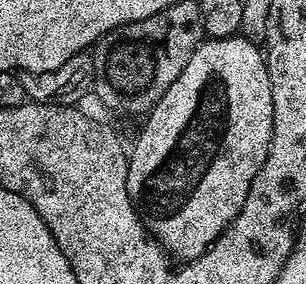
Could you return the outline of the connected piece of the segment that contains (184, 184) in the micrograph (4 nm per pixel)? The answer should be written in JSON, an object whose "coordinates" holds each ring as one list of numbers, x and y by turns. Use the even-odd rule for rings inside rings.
{"coordinates":[[241,34,219,40,203,39,192,54,192,58,188,58,188,66,184,66,180,78,176,78,176,82,172,82,172,86,168,86,164,98,160,98,160,102,156,102,156,106,150,109,143,120,146,121,143,122,142,129,139,130,138,137,134,140,134,149,131,147,128,152,130,165,126,171,126,189,130,195,130,201,134,203,134,208,142,217,142,222,150,231,151,236,166,249,173,259,175,256,175,261,195,260,197,256,203,256,207,248,212,247,218,241,221,232,230,227,236,214,240,214,240,210,248,198,248,186,252,182,252,178,256,178,260,166,264,166,264,162,268,158,268,146,272,142,274,111,272,110,272,86,268,78,263,49,255,41,248,40]]}

